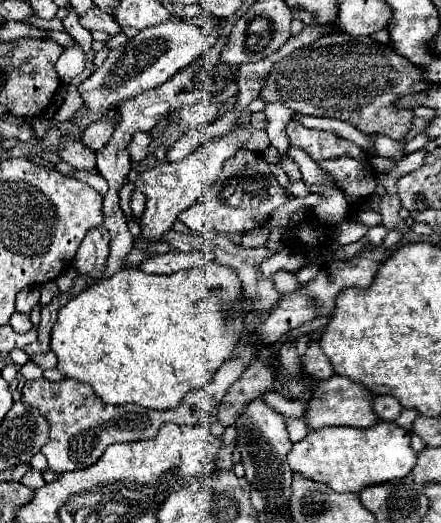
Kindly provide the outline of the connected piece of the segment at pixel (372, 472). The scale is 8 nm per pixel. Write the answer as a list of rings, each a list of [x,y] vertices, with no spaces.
[[[377,421],[369,429],[355,427],[323,427],[309,431],[307,437],[295,443],[289,451],[289,467],[305,479],[329,485],[337,493],[359,493],[363,487],[403,479],[417,463],[417,453],[411,449],[411,433],[387,423]]]

